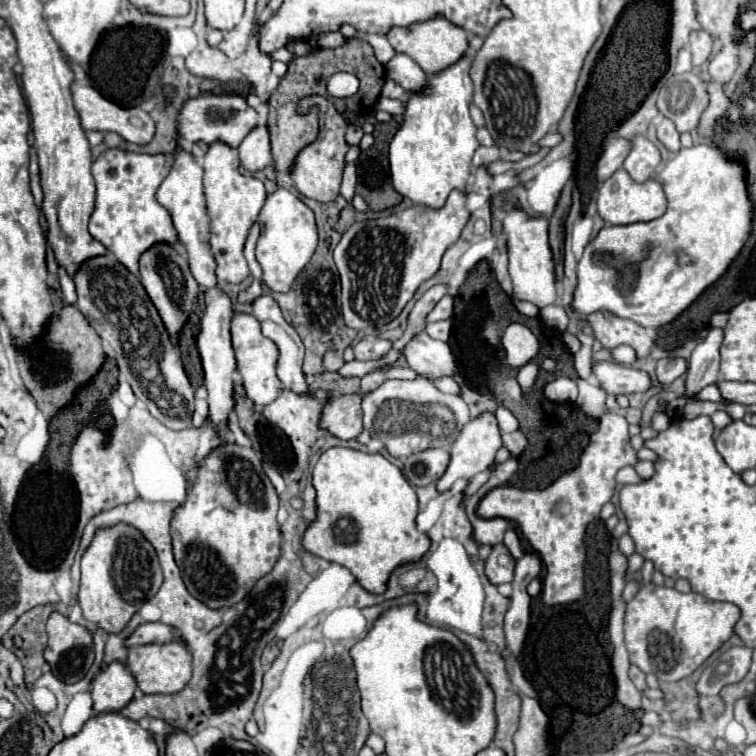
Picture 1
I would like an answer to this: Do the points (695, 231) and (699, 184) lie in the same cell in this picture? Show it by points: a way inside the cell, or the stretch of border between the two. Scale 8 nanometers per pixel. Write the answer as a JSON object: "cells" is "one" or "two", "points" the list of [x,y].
{"cells":"one","points":[[709,206]]}

